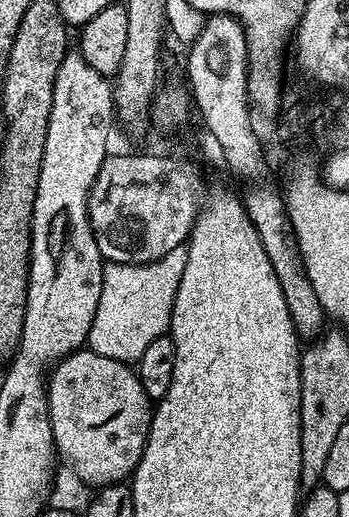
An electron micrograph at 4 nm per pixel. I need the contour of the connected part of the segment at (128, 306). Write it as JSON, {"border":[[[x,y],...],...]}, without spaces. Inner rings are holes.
{"border":[[[185,245],[177,246],[158,261],[132,265],[128,262],[109,262],[105,265],[104,284],[96,316],[89,330],[87,347],[117,362],[137,363],[152,340],[163,337],[170,327],[176,292],[187,264]]]}

